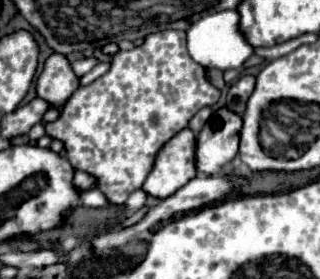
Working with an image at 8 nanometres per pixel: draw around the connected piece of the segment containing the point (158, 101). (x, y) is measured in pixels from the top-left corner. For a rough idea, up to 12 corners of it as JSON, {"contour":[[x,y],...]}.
{"contour":[[185,31],[147,35],[45,123],[113,205],[221,97]]}

